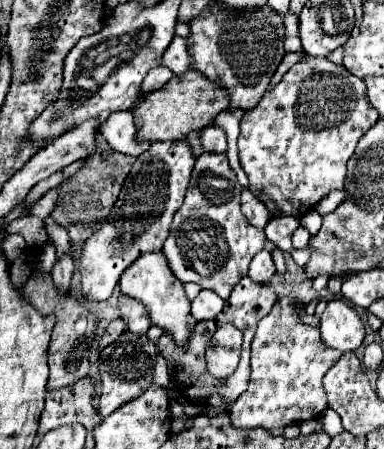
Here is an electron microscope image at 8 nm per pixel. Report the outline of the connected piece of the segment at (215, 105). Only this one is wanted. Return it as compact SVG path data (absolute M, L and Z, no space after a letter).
M196 69L186 71L186 75L174 75L162 89L148 93L134 107L134 121L138 127L140 141L178 141L184 139L190 131L200 131L208 127L218 113L226 111L230 101L222 87L214 87L206 75Z

